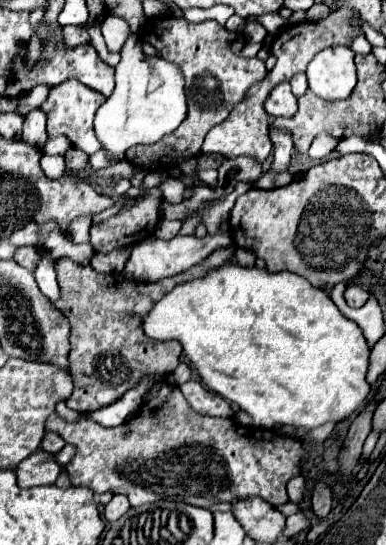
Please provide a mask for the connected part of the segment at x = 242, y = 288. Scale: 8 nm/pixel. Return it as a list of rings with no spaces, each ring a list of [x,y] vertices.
[[[222,264],[214,270],[208,270],[202,278],[194,278],[190,282],[178,284],[172,292],[164,294],[162,300],[158,300],[154,304],[154,308],[142,318],[142,330],[146,332],[148,338],[152,340],[178,340],[182,344],[182,354],[186,356],[188,364],[194,368],[194,372],[198,372],[198,376],[202,378],[204,386],[216,394],[220,394],[222,398],[234,402],[240,406],[240,410],[248,412],[254,418],[254,424],[260,428],[272,428],[272,424],[282,422],[288,426],[302,426],[302,428],[316,428],[322,426],[324,422],[340,422],[342,418],[346,418],[350,412],[354,412],[354,408],[358,404],[364,402],[364,398],[370,392],[370,386],[366,382],[366,370],[368,370],[368,344],[362,336],[362,330],[348,318],[344,318],[340,314],[340,310],[336,308],[336,304],[328,298],[328,294],[320,288],[310,286],[310,282],[306,282],[304,278],[300,278],[298,274],[292,272],[274,272],[270,274],[268,270],[260,270],[260,268],[244,268],[238,264]]]

